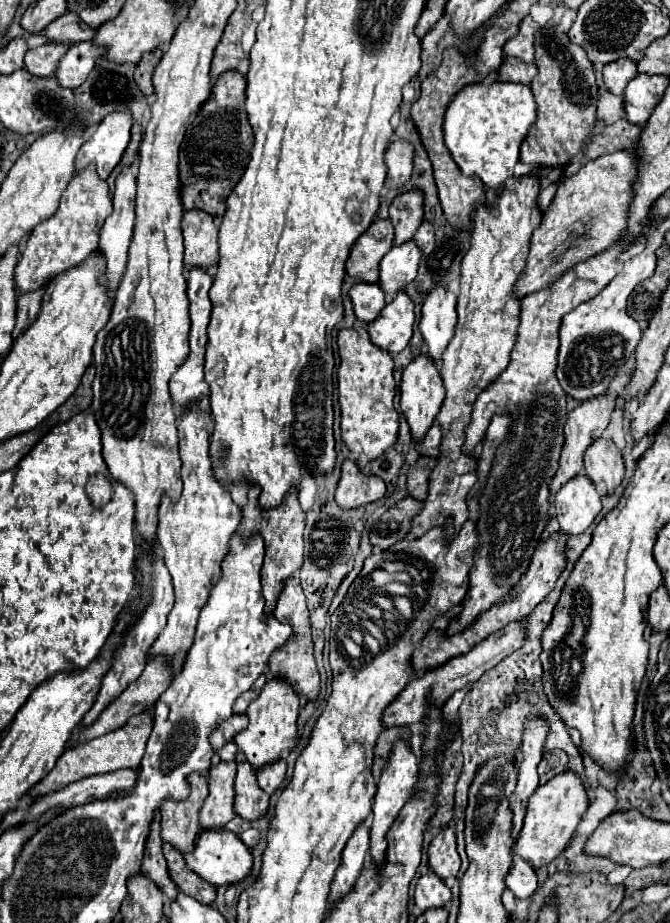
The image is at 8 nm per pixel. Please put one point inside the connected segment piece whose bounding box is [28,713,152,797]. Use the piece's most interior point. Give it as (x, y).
(124, 747)

